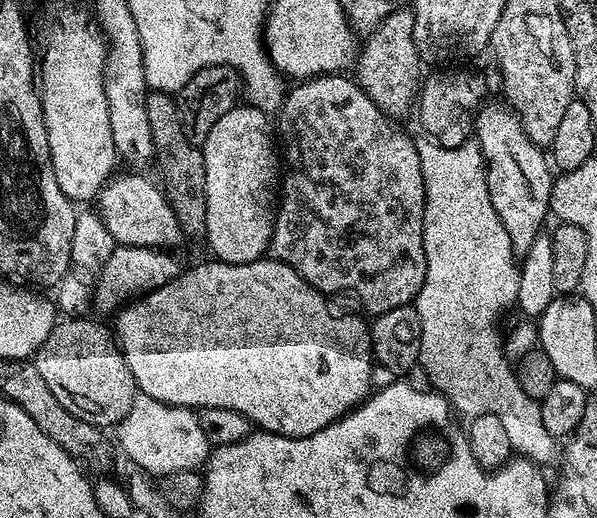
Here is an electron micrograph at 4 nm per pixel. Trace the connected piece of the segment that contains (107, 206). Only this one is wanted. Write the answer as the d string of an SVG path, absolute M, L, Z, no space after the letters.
M117 176L107 180L96 197L97 211L114 241L128 248L155 250L170 250L173 244L183 243L182 227L176 222L165 191L142 176Z

